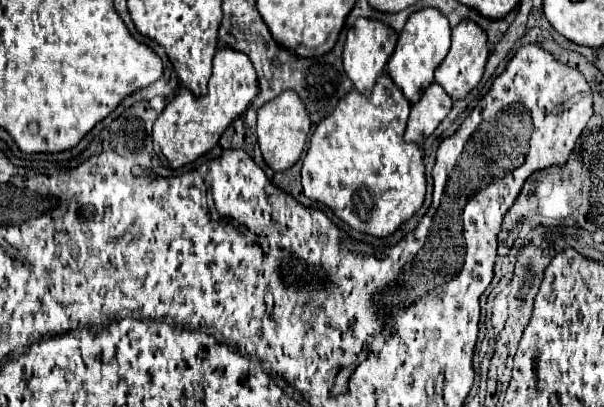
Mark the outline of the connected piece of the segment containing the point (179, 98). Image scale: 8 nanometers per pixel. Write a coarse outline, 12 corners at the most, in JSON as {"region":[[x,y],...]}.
{"region":[[250,59],[212,61],[208,95],[180,89],[154,151],[178,169],[208,153],[258,93]]}

